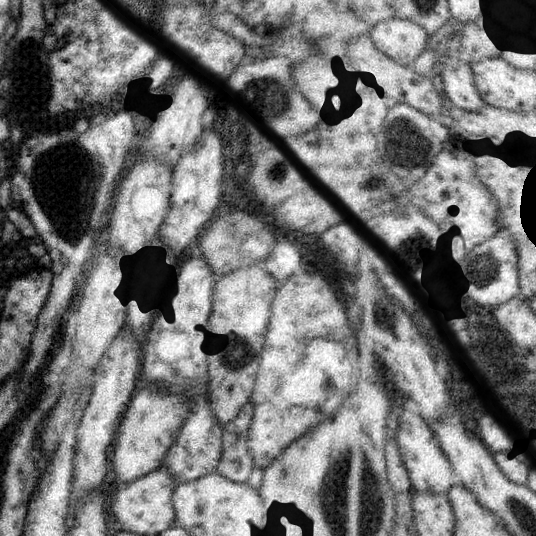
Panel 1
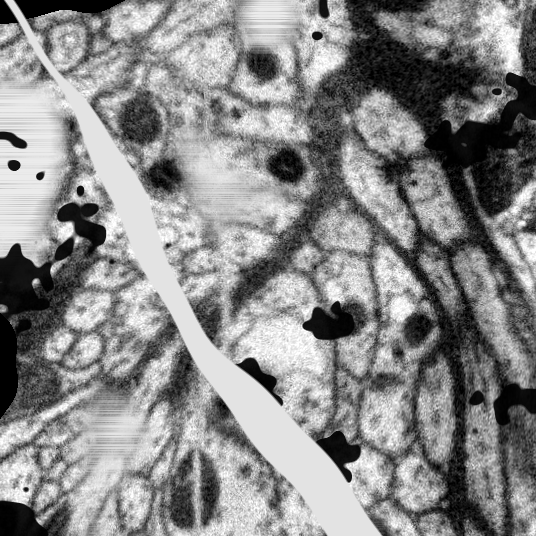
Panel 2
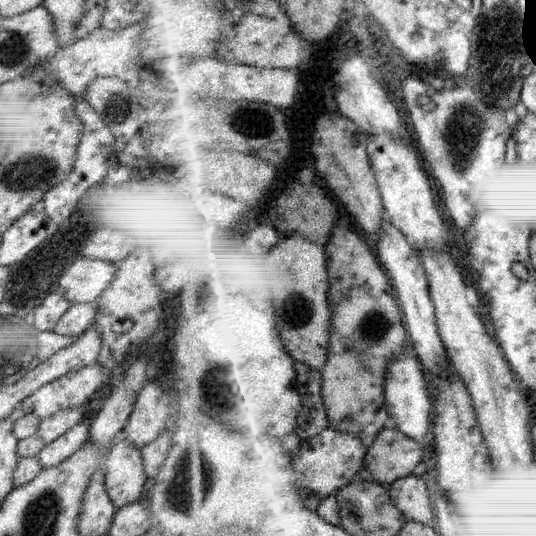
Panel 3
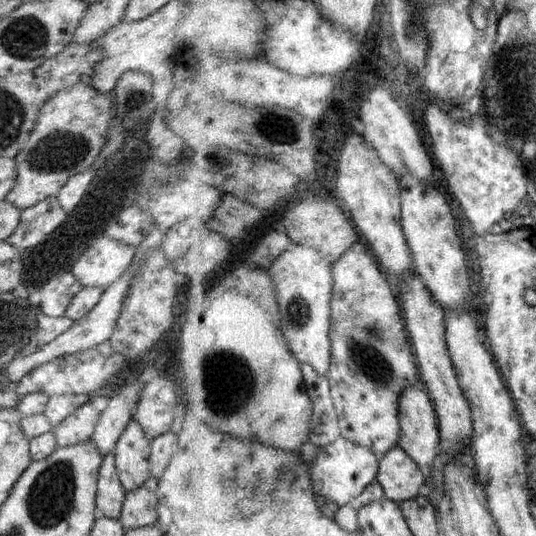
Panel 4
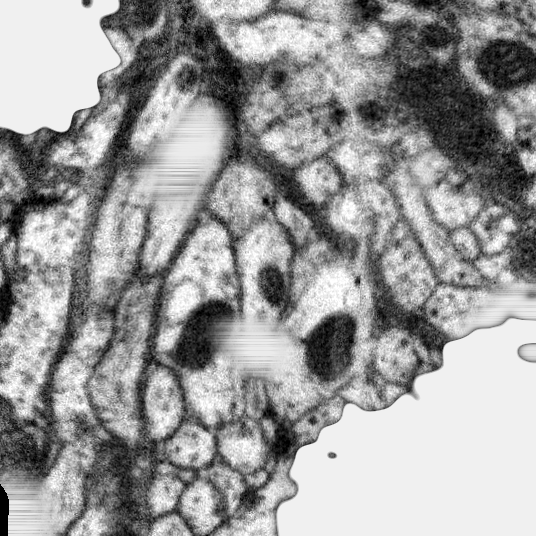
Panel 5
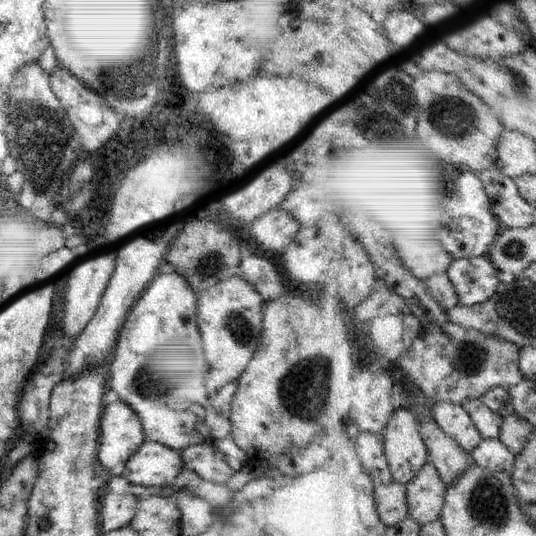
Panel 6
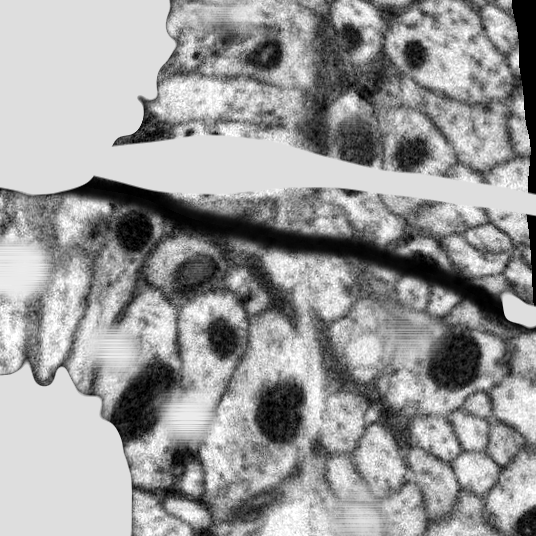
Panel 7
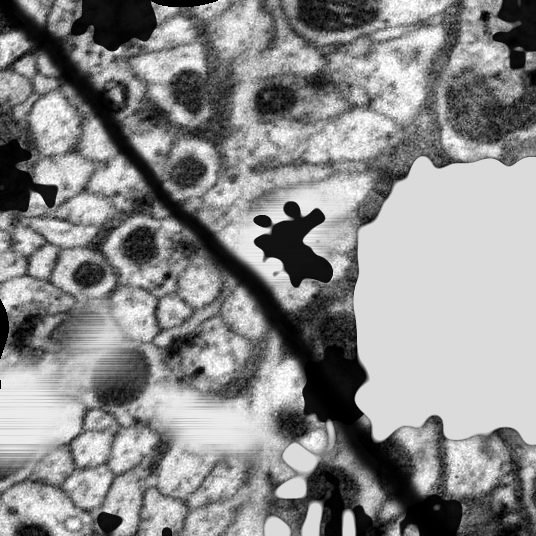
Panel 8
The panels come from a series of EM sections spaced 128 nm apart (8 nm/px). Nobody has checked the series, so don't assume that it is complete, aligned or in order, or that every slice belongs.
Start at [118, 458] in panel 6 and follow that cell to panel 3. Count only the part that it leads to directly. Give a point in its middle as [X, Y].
[411, 407]

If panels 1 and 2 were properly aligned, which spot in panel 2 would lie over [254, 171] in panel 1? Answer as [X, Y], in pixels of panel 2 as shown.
[310, 161]

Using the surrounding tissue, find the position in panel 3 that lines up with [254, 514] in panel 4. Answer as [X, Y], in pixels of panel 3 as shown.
[249, 514]

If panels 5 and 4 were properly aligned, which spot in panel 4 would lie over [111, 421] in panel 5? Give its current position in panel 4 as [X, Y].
[460, 460]

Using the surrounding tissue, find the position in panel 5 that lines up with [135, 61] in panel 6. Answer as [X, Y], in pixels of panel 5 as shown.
[148, 0]

